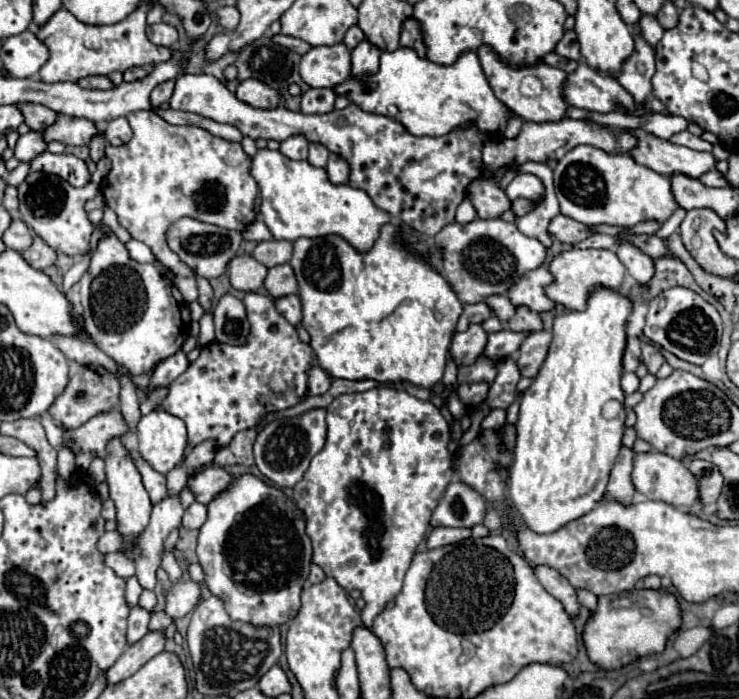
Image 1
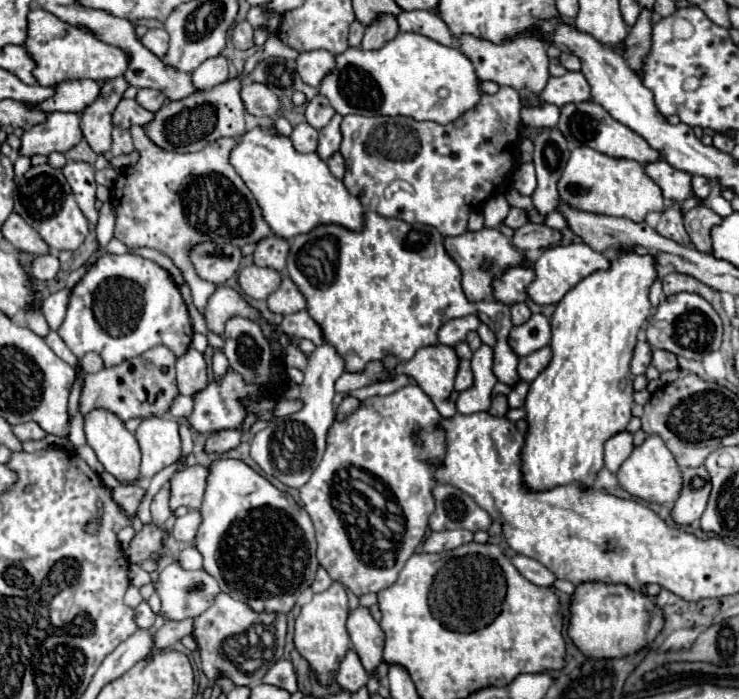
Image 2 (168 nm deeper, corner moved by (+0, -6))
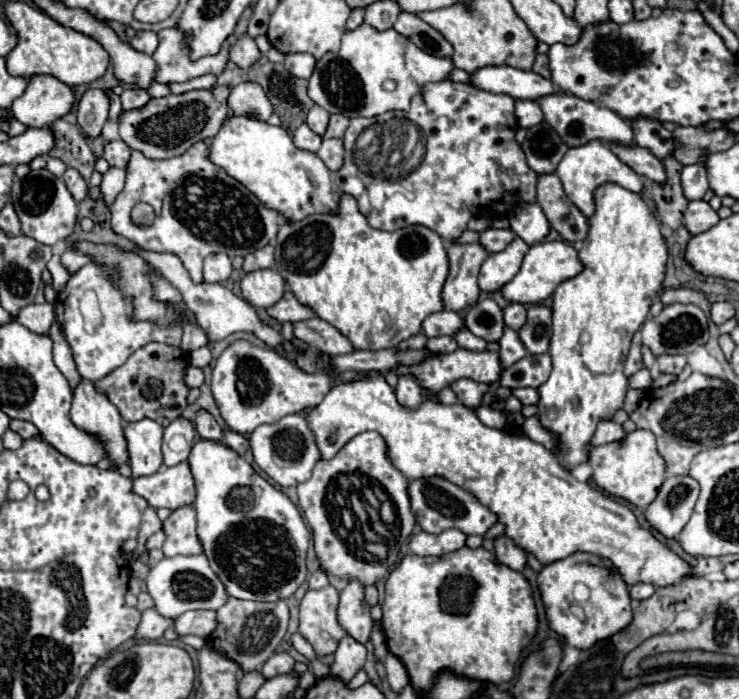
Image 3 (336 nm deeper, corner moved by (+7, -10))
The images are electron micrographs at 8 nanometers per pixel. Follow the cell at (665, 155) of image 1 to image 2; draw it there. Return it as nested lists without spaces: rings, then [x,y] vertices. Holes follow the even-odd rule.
[[[581,102],[581,104],[567,104],[561,108],[561,120],[557,124],[557,128],[561,130],[561,134],[567,138],[569,142],[569,150],[573,150],[575,146],[589,146],[597,152],[603,152],[607,156],[613,158],[625,158],[625,160],[635,160],[639,164],[649,164],[649,162],[657,162],[663,160],[661,152],[657,152],[655,148],[651,148],[639,134],[635,134],[633,130],[629,130],[627,126],[623,126],[621,122],[613,120],[611,114],[595,102]]]

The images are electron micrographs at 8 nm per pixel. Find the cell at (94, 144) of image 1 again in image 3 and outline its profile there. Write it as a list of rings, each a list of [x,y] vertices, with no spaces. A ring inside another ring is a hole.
[[[86,90],[78,102],[78,124],[88,136],[98,136],[108,120],[108,96],[102,90]]]

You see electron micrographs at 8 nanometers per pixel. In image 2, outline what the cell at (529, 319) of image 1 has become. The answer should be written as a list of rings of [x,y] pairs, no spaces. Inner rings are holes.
[[[513,304],[511,306],[511,320],[515,326],[525,324],[531,318],[531,310],[527,308],[527,304]]]

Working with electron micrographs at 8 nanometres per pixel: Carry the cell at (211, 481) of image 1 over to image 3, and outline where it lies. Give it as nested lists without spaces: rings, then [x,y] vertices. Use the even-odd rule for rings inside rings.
[[[188,462],[178,466],[162,466],[156,474],[134,478],[134,492],[148,500],[154,508],[170,508],[194,502],[194,478]]]

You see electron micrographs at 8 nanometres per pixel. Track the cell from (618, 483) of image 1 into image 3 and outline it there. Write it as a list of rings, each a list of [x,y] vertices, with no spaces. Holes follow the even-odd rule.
[[[600,420],[590,444],[598,446],[598,444],[608,444],[608,442],[614,442],[614,440],[622,440],[622,438],[624,438],[624,430],[622,430],[620,424],[616,424],[614,420]]]

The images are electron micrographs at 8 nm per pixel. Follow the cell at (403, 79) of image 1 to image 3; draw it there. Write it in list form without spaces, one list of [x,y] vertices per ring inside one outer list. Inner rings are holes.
[[[362,22],[356,30],[344,32],[338,54],[326,52],[316,62],[308,84],[308,96],[330,114],[344,114],[346,118],[370,118],[390,110],[408,110],[412,96],[420,92],[422,84],[448,78],[452,68],[454,64],[450,58],[426,54],[394,28],[378,32],[376,28],[370,28],[370,24]],[[388,80],[396,82],[394,92],[386,92],[384,84]]]

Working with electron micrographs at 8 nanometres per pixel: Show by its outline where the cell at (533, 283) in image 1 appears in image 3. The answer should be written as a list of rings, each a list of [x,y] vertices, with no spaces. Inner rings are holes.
[[[516,236],[514,244],[508,244],[502,252],[490,254],[480,268],[480,276],[478,276],[480,290],[496,292],[506,282],[510,282],[518,274],[526,252],[528,252],[528,244]]]

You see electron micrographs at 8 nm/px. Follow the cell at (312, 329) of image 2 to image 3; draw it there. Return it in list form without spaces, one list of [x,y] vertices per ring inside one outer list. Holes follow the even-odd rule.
[[[318,316],[304,320],[304,322],[296,322],[294,336],[300,338],[304,344],[320,348],[322,352],[328,352],[332,356],[348,354],[354,350],[354,346],[350,344],[346,336],[342,336],[342,332],[338,332],[334,326],[330,326]]]

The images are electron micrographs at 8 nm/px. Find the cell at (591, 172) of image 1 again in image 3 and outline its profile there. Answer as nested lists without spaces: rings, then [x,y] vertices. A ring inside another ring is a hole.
[[[590,140],[590,144],[584,144],[582,148],[570,148],[566,152],[566,156],[562,158],[560,166],[556,168],[556,174],[564,186],[564,192],[566,196],[576,204],[576,208],[586,216],[590,218],[594,214],[594,190],[606,182],[614,182],[614,184],[620,184],[622,188],[626,190],[632,190],[632,192],[642,192],[644,190],[644,184],[640,180],[640,176],[630,168],[626,166],[612,150],[606,142],[602,140]]]

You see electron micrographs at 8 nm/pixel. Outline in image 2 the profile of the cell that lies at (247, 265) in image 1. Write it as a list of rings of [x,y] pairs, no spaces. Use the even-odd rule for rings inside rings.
[[[247,266],[239,270],[239,286],[253,300],[265,300],[281,284],[281,274],[271,268]]]

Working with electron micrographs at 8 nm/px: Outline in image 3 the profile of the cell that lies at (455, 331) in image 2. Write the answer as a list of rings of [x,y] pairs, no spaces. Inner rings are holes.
[[[448,310],[430,314],[430,316],[422,322],[424,334],[426,334],[428,338],[432,338],[432,336],[442,336],[442,334],[454,336],[462,326],[464,326],[464,320],[462,320],[456,312],[448,312]]]

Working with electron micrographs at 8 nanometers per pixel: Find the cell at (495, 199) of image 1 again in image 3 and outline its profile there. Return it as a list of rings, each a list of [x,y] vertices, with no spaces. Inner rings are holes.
[[[520,204],[516,206],[512,218],[510,218],[510,228],[516,236],[520,236],[528,246],[542,242],[548,232],[550,232],[550,222],[546,220],[542,208],[534,204]]]

